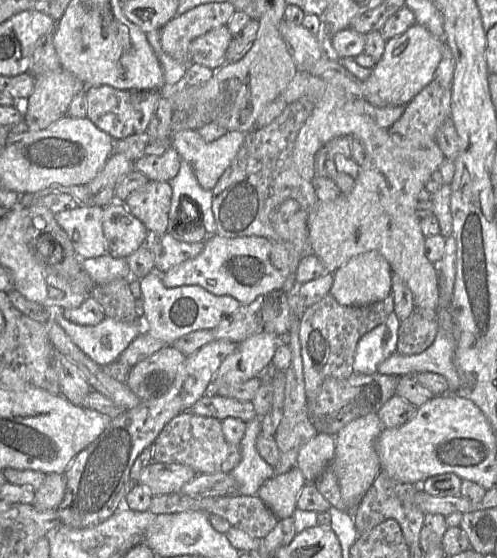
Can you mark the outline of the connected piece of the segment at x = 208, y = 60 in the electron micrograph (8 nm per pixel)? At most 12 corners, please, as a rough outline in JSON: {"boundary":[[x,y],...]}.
{"boundary":[[221,26],[190,44],[192,63],[219,69],[232,37]]}

